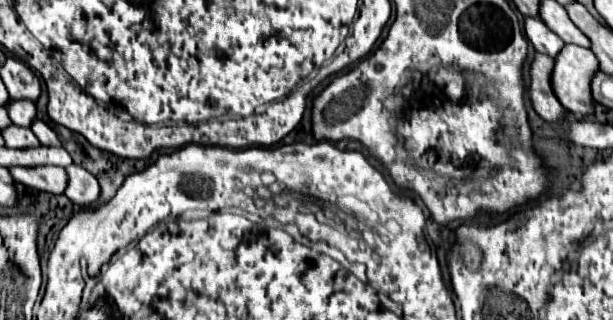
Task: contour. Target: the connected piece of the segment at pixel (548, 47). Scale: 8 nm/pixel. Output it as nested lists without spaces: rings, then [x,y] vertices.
[[[525,17],[525,35],[531,45],[549,57],[555,57],[565,45],[553,31],[549,31],[539,17]]]

